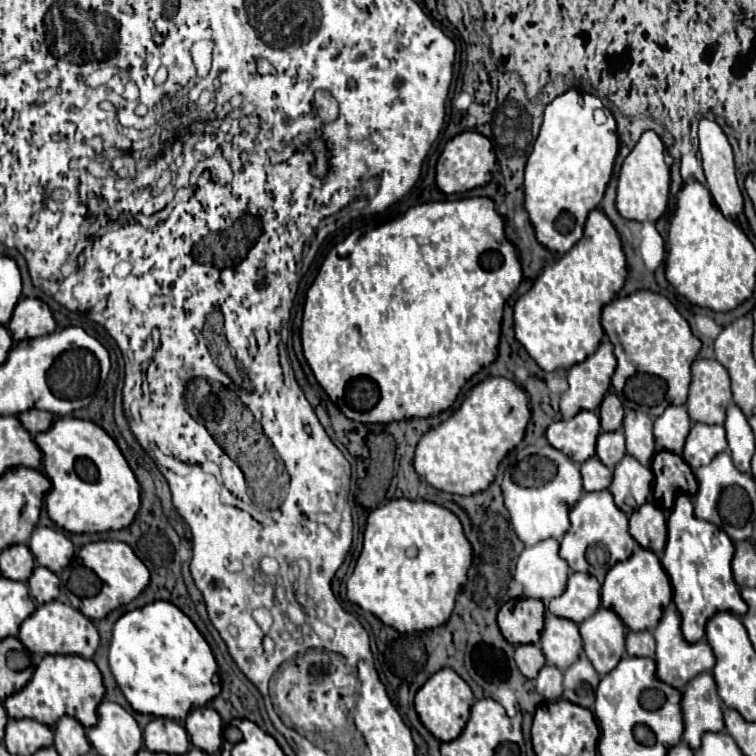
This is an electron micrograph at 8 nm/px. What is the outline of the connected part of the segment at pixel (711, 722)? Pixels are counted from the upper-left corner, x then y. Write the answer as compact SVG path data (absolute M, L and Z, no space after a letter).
M699 673L693 681L687 683L683 689L681 699L681 713L683 713L683 741L695 751L701 745L701 733L705 731L723 731L723 711L721 699L717 697L717 685L711 673Z

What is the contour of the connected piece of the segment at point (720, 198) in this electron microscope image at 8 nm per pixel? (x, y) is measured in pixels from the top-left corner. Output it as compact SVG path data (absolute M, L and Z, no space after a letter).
M701 119L699 121L699 153L701 153L703 171L705 171L707 187L711 191L713 201L717 203L719 211L727 219L735 219L739 213L743 213L743 195L741 195L741 189L737 185L737 177L735 177L733 151L731 151L731 145L729 145L725 133L721 131L721 127L711 119Z

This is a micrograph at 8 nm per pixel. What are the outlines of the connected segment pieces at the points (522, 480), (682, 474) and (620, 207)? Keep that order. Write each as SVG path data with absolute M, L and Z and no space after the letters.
M529 445L515 453L515 465L505 471L503 501L509 511L513 531L525 545L535 545L543 539L561 539L561 533L569 529L569 505L583 493L579 467L551 445Z
M669 451L655 453L651 471L655 475L655 485L653 485L655 505L663 511L673 507L677 495L697 493L697 481L691 467L685 465L685 461L681 461L681 457L675 453Z
M645 131L637 145L631 149L631 153L625 157L621 171L619 171L619 181L617 181L617 211L625 219L635 219L635 221L657 221L669 201L669 167L665 165L665 145L653 131Z

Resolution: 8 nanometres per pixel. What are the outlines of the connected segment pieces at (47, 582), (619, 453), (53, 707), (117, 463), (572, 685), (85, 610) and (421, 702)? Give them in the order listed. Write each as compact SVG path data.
M37 565L31 573L31 577L27 579L29 589L31 589L31 597L35 597L37 603L45 603L45 601L53 601L59 595L59 579L53 571Z
M603 431L603 433L599 433L595 453L597 453L597 457L603 465L613 469L613 465L617 465L617 461L621 461L621 457L625 455L625 437L623 437L623 433L621 431L613 431L613 433Z
M45 655L43 661L33 671L31 681L17 693L9 695L3 701L9 717L13 719L35 719L45 725L55 725L63 715L75 717L85 729L97 723L97 705L103 701L105 687L101 681L101 673L91 659L83 659L77 655Z
M55 417L51 427L35 435L43 453L43 471L53 483L45 495L49 517L71 533L99 533L127 527L141 503L141 487L115 441L95 423Z
M585 653L563 671L563 697L585 707L593 709L593 693L597 689L597 673L593 673L593 665L585 661Z
M93 541L81 547L79 559L101 579L101 591L95 597L81 597L81 613L93 621L103 619L111 609L135 599L149 583L149 571L127 543L121 541Z
M441 669L433 673L415 695L415 711L421 723L439 741L453 741L461 733L461 729L469 719L471 705L473 705L473 693L469 685L453 669Z

